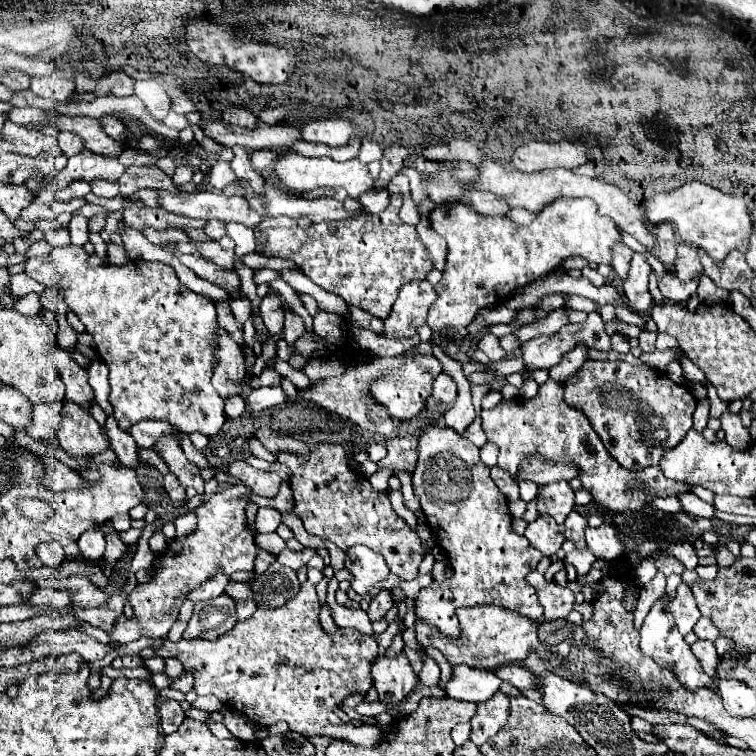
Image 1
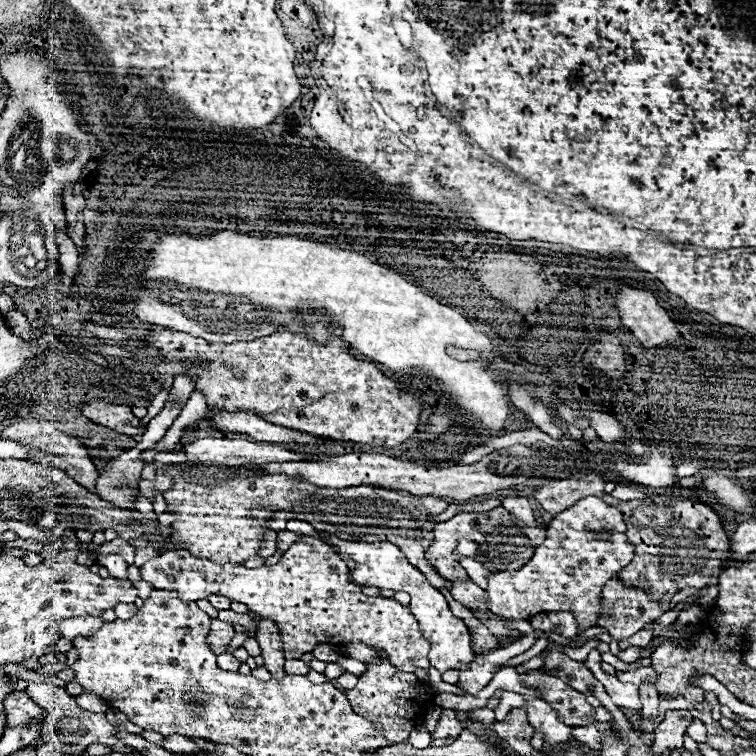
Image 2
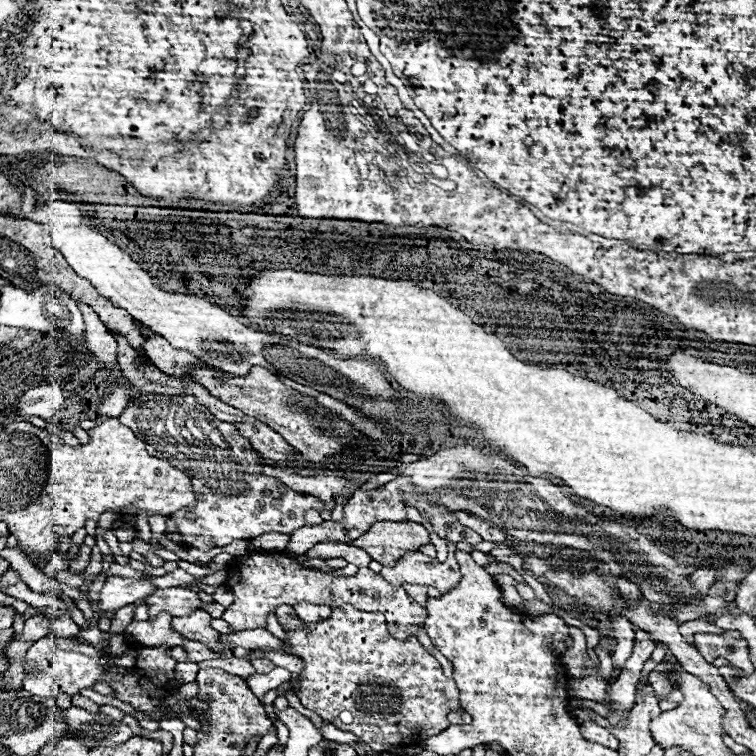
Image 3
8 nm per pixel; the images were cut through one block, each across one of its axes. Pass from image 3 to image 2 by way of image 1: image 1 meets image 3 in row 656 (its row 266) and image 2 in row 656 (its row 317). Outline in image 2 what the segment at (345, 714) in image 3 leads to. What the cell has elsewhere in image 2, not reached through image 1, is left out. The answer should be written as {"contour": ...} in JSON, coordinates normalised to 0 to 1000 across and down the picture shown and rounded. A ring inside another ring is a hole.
{"contour":[[[500,862],[500,870],[503,876],[484,876],[481,892],[474,897],[474,905],[458,915],[458,923],[476,947],[505,958],[508,976],[513,976],[519,984],[537,981],[542,966],[558,952],[558,947],[563,947],[569,934],[574,934],[577,918],[563,910],[548,892],[524,886],[524,881],[508,870],[508,862]]]}

